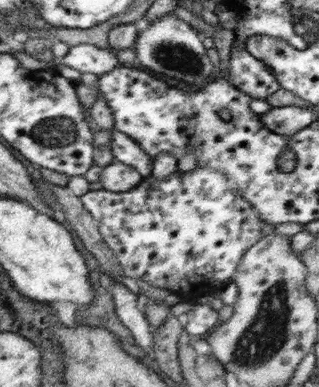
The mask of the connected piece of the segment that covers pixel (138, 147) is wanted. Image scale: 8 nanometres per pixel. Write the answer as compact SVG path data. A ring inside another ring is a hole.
M115 130L113 133L113 152L115 162L125 163L136 167L144 177L149 177L155 169L155 158L134 137Z

